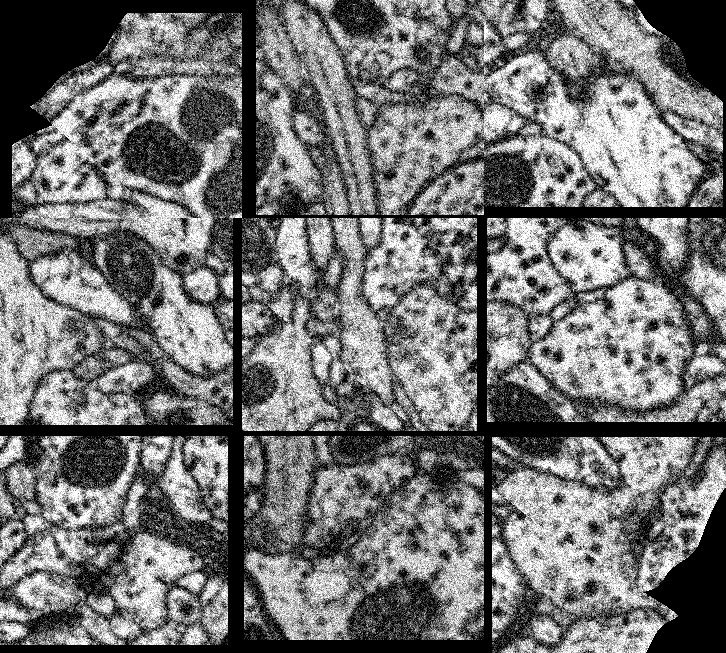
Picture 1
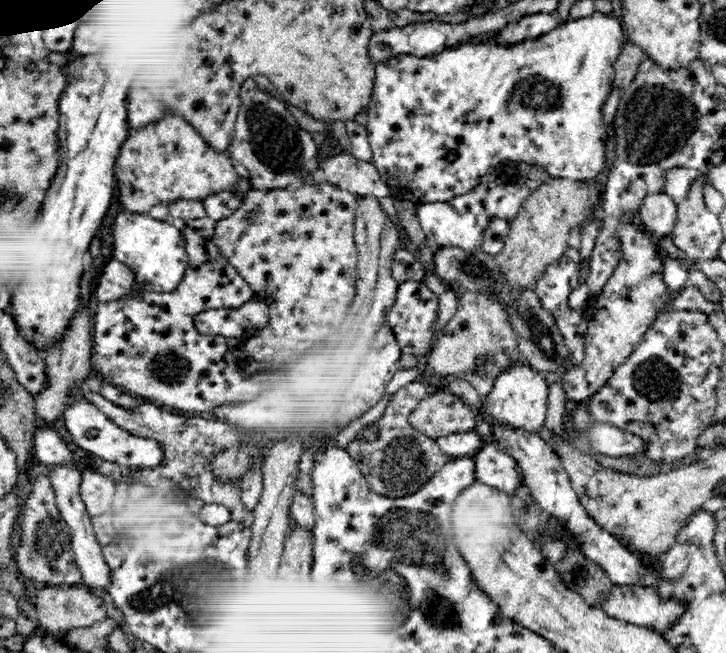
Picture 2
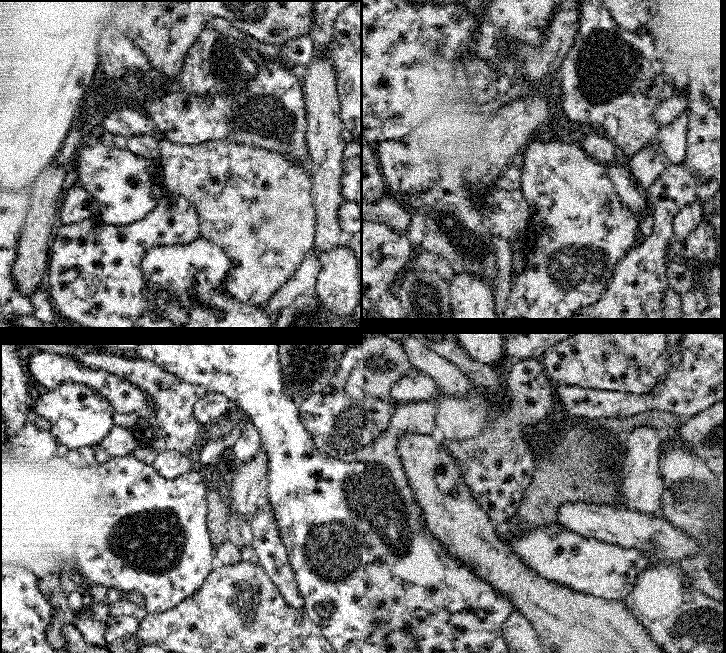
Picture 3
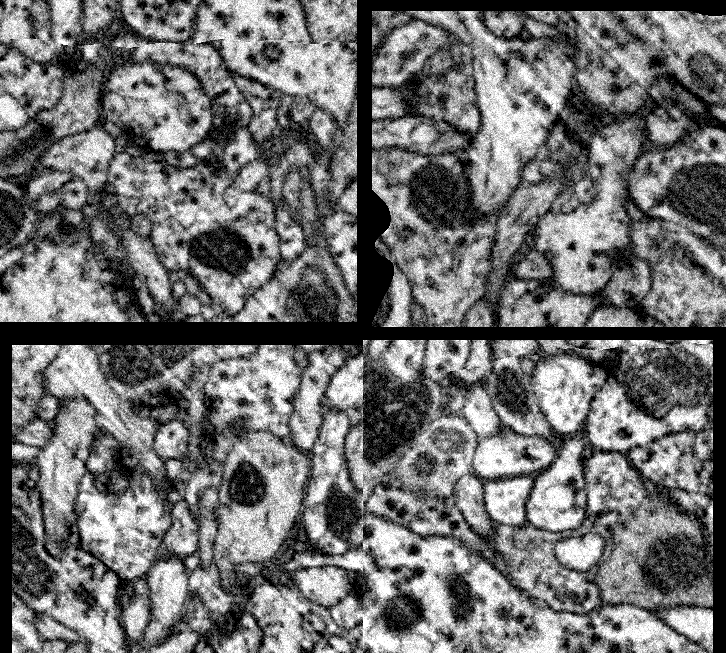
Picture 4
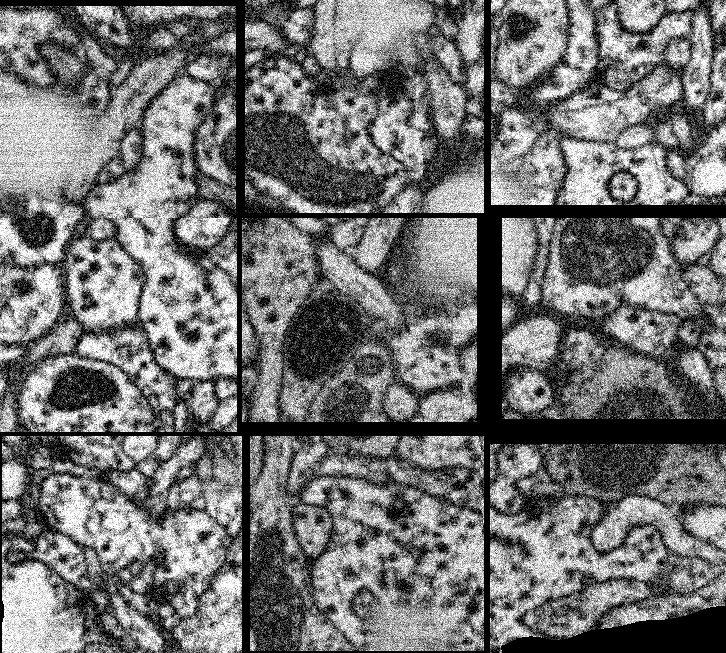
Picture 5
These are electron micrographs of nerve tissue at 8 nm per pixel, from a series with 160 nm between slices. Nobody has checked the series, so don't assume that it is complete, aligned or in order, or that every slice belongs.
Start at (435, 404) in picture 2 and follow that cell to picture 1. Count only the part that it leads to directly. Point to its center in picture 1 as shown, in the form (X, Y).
(250, 320)

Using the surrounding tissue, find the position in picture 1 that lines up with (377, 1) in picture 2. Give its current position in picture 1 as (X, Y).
(565, 625)

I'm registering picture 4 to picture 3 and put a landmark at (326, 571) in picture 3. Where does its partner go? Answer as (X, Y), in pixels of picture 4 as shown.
(389, 635)

